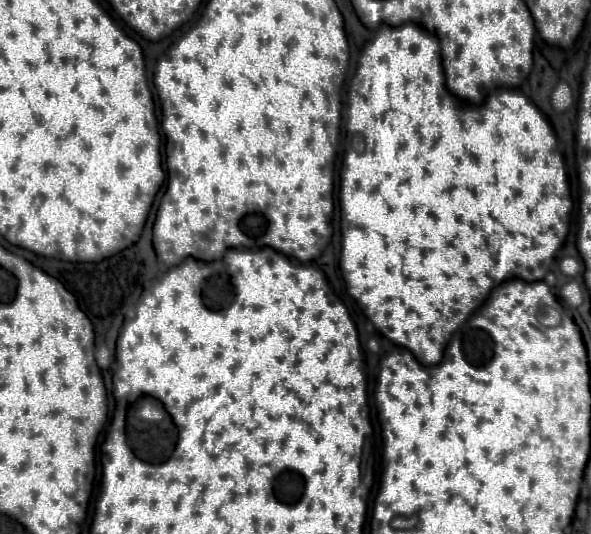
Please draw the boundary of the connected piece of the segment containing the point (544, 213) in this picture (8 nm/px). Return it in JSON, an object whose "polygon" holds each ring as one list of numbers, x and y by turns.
{"polygon":[[404,23,400,27,380,25,372,43,364,49,356,75,350,83,348,95,348,147,340,171,340,207,342,207,342,257,340,267,348,283,348,293,358,301,368,319,376,329,394,341,396,345,408,347,416,359,424,365,438,363,442,359,444,347,452,333,474,313,490,295,490,291,506,279,518,277,524,281,542,281,548,273,554,253,562,245,568,233,568,219,572,209,572,197,566,181,564,161,556,149,556,135,552,125,532,107,532,101,520,91,502,91,488,99,488,105,480,109,464,109,458,99,446,89,446,79,442,71,440,43,436,35,428,33,418,23]]}

